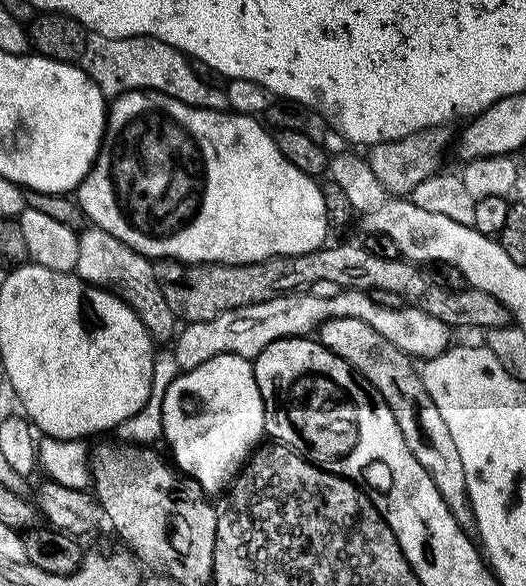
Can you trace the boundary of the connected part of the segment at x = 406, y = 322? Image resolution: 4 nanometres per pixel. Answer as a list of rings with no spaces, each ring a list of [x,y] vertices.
[[[343,289],[332,295],[332,299],[320,299],[309,291],[289,293],[287,297],[268,299],[268,303],[252,303],[248,307],[224,311],[224,315],[216,315],[216,319],[189,322],[177,334],[172,350],[179,370],[182,371],[199,367],[205,360],[221,353],[253,359],[260,355],[260,351],[264,351],[264,347],[268,347],[268,343],[276,343],[285,337],[313,334],[318,326],[333,317],[364,319],[368,327],[376,327],[376,331],[380,331],[384,339],[388,339],[414,359],[435,357],[445,353],[452,345],[451,326],[440,323],[440,319],[432,319],[432,315],[409,307],[379,307],[377,303],[372,303],[369,292],[361,289]]]

